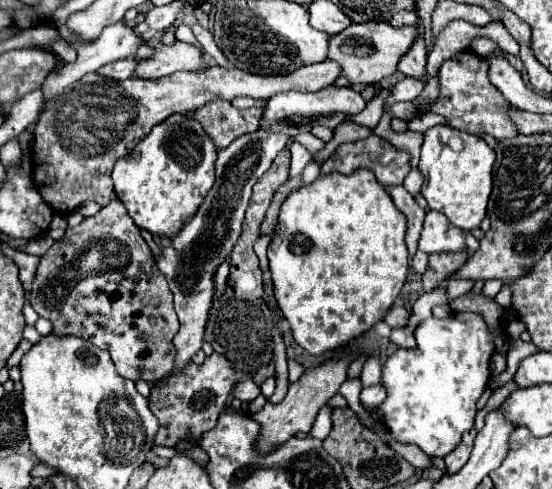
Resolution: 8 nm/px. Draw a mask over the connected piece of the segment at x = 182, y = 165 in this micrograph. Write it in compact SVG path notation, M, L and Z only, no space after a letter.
M175 113L167 117L165 123L159 123L151 129L151 133L141 139L141 143L125 157L121 157L115 163L115 169L111 173L115 183L115 195L123 201L127 207L131 219L149 233L155 235L175 235L183 223L197 211L201 201L205 199L207 191L215 183L215 159L217 159L217 147L213 139L205 133L201 123L191 113Z

